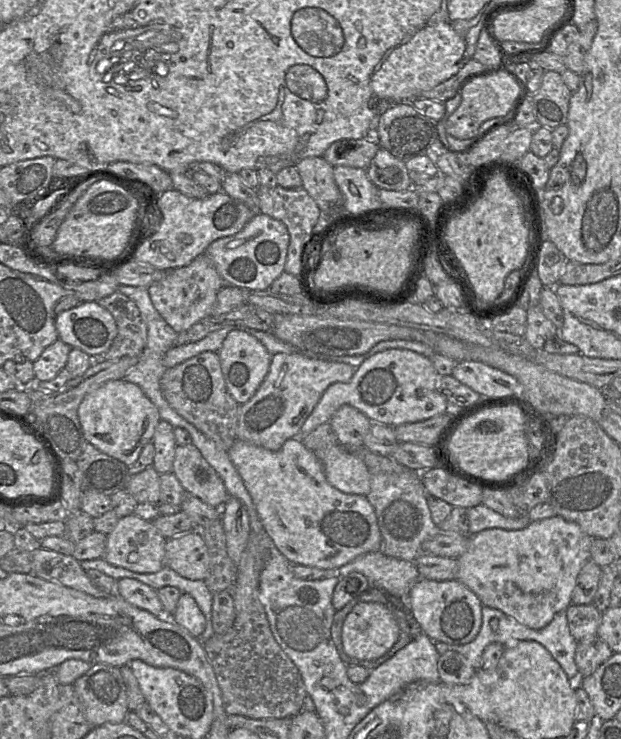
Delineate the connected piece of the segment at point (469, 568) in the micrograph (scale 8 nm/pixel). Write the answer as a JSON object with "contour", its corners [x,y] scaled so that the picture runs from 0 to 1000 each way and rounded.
{"contour":[[[900,697],[855,705],[837,717],[791,714],[757,724],[754,742],[736,756],[733,785],[754,794],[776,819],[802,824],[826,835],[837,844],[865,853],[881,847],[892,832],[921,817],[921,801],[939,766],[952,758],[950,739],[955,727],[944,723],[924,706]]]}

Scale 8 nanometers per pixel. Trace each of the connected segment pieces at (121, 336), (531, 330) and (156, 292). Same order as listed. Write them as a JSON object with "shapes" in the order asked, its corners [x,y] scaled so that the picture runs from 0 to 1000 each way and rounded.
{"shapes":[[[[187,394],[156,406],[156,410],[180,425],[188,441],[188,453],[163,484],[225,483],[235,468],[237,442],[217,409]]],[[[870,410],[849,419],[849,447],[844,455],[865,474],[897,479],[937,479],[928,467],[902,457],[902,447],[876,426]]],[[[325,344],[303,359],[274,365],[262,378],[240,387],[237,392],[250,418],[280,448],[290,451],[340,426],[349,396],[359,387],[361,379],[343,355]]]]}

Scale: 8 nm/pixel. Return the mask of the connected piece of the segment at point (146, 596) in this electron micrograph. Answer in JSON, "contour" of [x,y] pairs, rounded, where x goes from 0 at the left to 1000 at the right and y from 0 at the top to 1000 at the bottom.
{"contour":[[[216,783],[190,785],[190,806],[208,817],[233,825],[250,835],[269,836],[253,800]]]}

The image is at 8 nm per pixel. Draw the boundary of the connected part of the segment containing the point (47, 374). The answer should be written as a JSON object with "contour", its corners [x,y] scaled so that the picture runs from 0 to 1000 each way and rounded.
{"contour":[[[95,457],[76,468],[53,490],[56,516],[87,513],[93,503],[105,497],[110,479],[116,471]]]}

